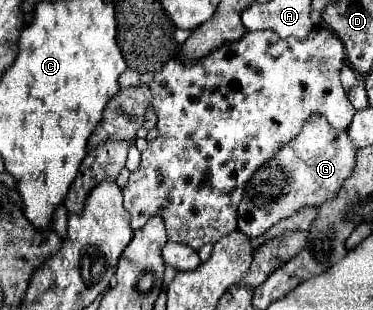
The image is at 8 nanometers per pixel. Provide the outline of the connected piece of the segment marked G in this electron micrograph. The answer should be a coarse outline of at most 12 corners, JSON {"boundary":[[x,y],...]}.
{"boundary":[[319,114],[251,176],[251,238],[335,198],[355,144]]}

